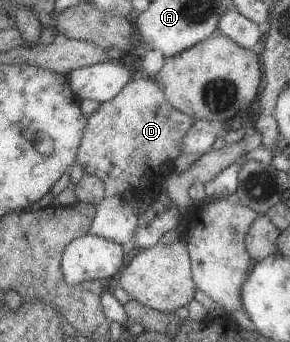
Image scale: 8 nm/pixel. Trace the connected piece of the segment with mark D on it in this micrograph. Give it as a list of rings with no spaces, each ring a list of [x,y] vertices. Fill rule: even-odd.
[[[144,74],[131,77],[122,90],[118,91],[118,94],[100,103],[98,110],[87,119],[75,160],[83,168],[84,173],[93,174],[103,182],[106,197],[121,196],[128,188],[134,194],[136,188],[140,186],[139,178],[147,178],[151,187],[158,184],[162,178],[158,173],[160,164],[165,160],[172,161],[179,155],[179,142],[193,122],[194,119],[176,110],[166,100],[162,89],[152,77]]]

